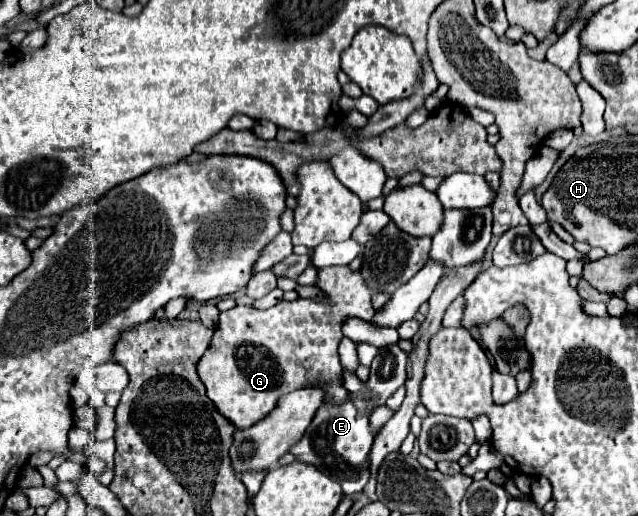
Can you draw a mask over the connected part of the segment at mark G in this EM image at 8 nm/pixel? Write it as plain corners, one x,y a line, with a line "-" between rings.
346,266
320,270
318,288
328,294
328,302
298,298
294,302
284,300
268,310
236,306
220,314
212,344
198,362
198,374
216,410
236,428
260,422
276,408
280,396
308,386
322,388
326,404
350,402
338,360
340,328
352,316
372,320
376,310
370,304
368,286
360,282
360,274
350,272

